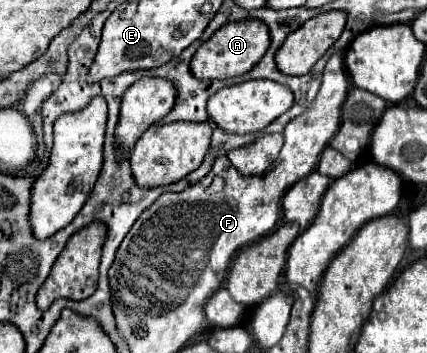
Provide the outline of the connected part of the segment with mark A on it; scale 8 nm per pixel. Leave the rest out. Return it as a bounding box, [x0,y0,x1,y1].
[190,19,270,81]

